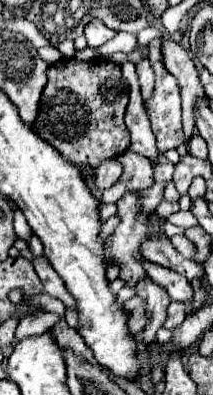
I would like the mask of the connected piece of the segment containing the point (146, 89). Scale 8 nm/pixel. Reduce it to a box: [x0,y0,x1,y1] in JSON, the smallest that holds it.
[137,48,155,102]

